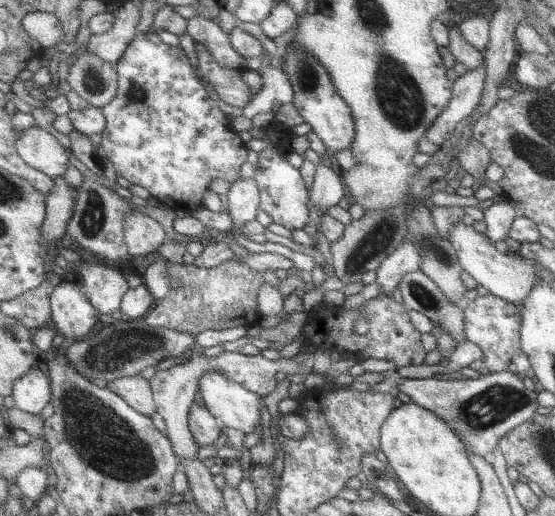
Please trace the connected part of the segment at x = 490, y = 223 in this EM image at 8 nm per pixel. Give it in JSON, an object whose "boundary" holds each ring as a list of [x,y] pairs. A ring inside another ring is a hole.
{"boundary":[[[511,200],[503,203],[493,203],[483,213],[483,222],[487,226],[486,238],[490,241],[507,239],[513,220],[518,217],[514,203]]]}

